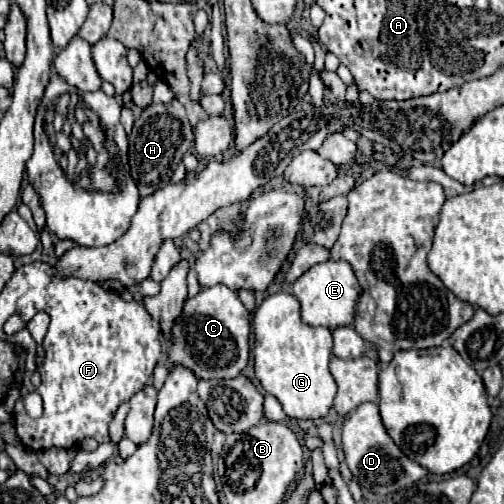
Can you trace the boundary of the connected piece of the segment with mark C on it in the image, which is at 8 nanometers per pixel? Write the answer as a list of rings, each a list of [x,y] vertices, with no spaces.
[[[218,284],[188,298],[184,312],[172,330],[172,348],[166,348],[174,364],[190,368],[198,378],[236,378],[248,364],[250,314],[242,306],[238,292]]]

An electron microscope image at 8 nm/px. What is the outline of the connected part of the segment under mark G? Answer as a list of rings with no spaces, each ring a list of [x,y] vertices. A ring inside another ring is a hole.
[[[278,292],[268,296],[254,314],[254,370],[262,388],[276,396],[286,416],[296,420],[324,418],[336,398],[336,382],[328,370],[332,356],[332,332],[328,328],[312,328],[300,320],[300,302],[290,292]]]

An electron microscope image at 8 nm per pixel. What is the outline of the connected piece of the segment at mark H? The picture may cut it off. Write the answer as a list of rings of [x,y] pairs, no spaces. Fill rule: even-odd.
[[[172,100],[172,104],[152,104],[142,110],[140,118],[134,122],[132,136],[130,136],[130,150],[128,150],[128,164],[130,164],[130,176],[138,186],[140,196],[150,196],[152,192],[164,188],[176,166],[180,164],[182,156],[190,152],[194,142],[194,128],[190,126],[186,118],[186,110],[178,100]]]

